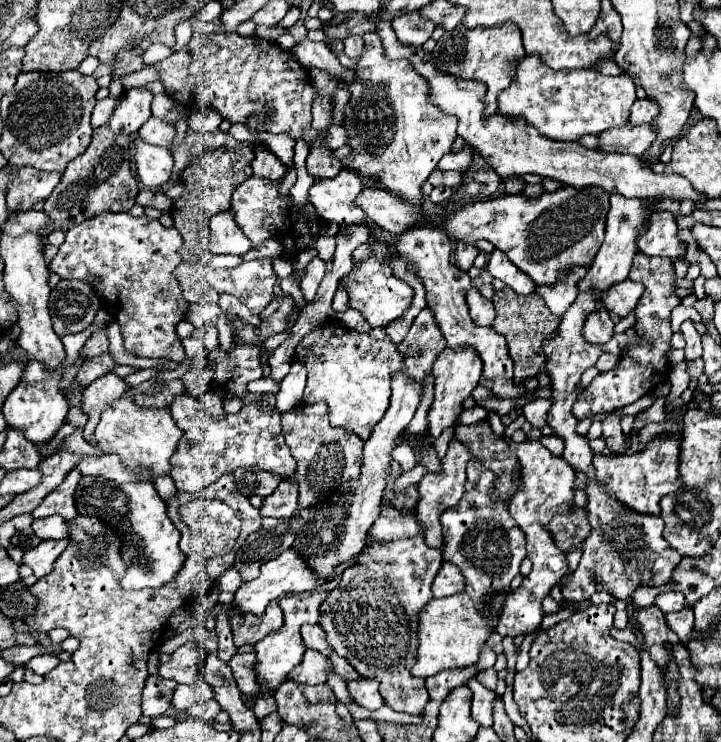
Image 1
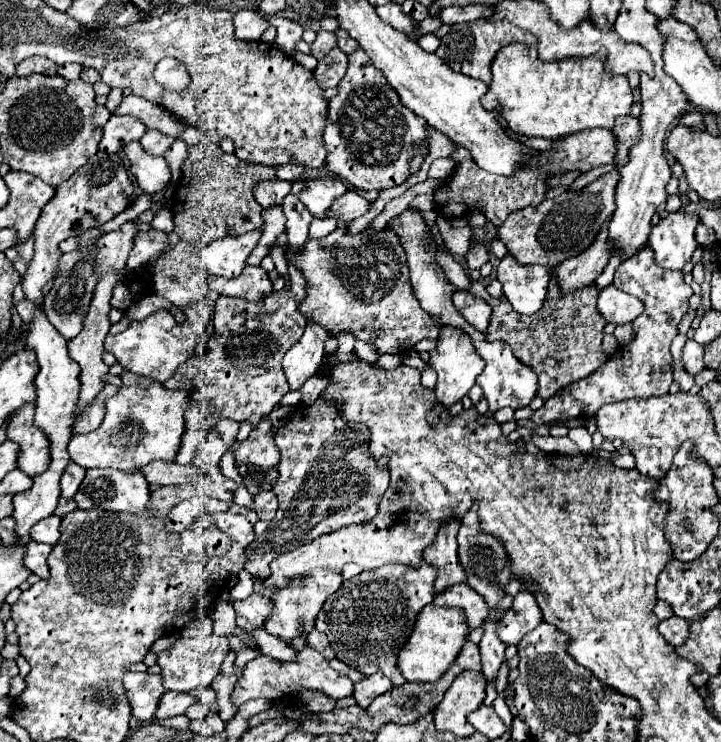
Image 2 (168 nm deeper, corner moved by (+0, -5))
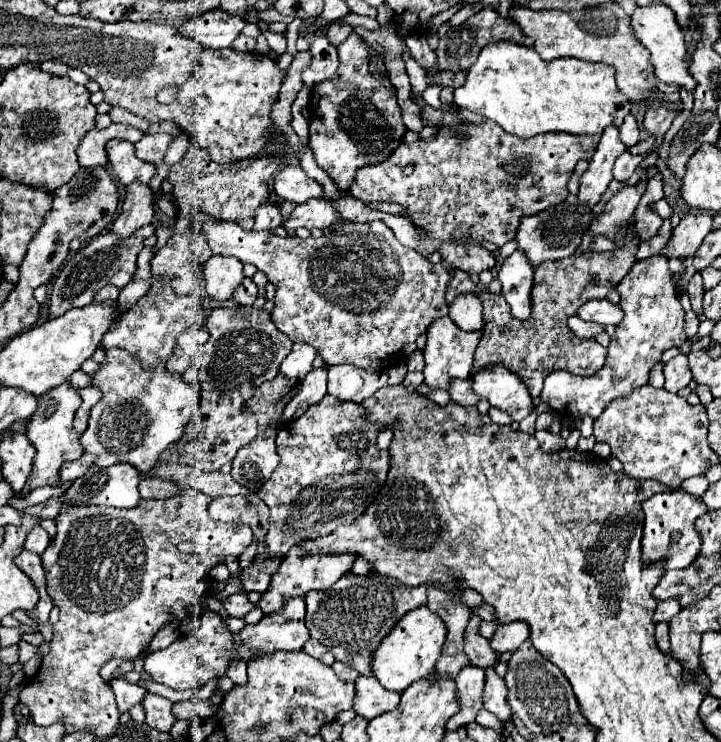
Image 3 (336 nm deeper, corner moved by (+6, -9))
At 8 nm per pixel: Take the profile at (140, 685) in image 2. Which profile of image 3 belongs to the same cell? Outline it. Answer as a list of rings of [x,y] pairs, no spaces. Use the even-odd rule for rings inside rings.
[[[115,677],[115,679],[111,679],[111,681],[109,681],[109,685],[111,685],[113,693],[115,693],[117,709],[119,709],[121,713],[125,713],[125,711],[129,711],[133,705],[141,703],[141,701],[143,701],[143,697],[145,697],[145,693],[147,693],[143,687],[133,685],[133,683],[127,683],[127,681],[117,679],[117,677]]]

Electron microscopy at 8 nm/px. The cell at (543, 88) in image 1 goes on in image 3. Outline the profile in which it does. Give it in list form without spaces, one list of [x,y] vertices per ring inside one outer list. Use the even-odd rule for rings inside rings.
[[[499,41],[483,49],[483,53],[471,65],[465,85],[455,91],[455,105],[499,123],[507,133],[521,139],[549,131],[571,135],[601,135],[609,125],[619,127],[623,123],[623,117],[631,109],[627,97],[615,85],[613,67],[605,63],[585,63],[579,59],[553,59],[545,63],[533,47],[515,45],[511,41]]]

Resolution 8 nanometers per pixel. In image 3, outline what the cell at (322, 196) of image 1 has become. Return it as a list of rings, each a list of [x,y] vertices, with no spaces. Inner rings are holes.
[[[285,165],[275,181],[273,181],[273,191],[287,201],[295,201],[297,205],[305,203],[311,197],[321,197],[323,189],[317,181],[309,179],[305,171],[299,165]]]

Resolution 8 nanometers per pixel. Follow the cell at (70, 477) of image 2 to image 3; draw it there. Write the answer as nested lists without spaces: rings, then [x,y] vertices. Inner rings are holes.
[[[83,453],[77,461],[69,461],[69,463],[63,463],[61,465],[61,479],[63,481],[71,481],[71,479],[77,479],[77,477],[83,477],[85,471],[93,465],[93,455],[91,453]]]

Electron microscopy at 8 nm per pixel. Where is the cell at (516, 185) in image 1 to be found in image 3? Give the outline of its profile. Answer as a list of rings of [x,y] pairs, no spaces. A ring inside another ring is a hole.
[[[489,119],[479,123],[465,121],[465,133],[469,133],[469,141],[457,141],[457,133],[449,133],[449,129],[439,129],[439,133],[431,141],[419,139],[415,143],[401,143],[381,165],[367,165],[365,169],[359,169],[353,185],[349,187],[349,193],[365,205],[371,201],[389,201],[401,205],[405,211],[403,217],[429,235],[429,239],[415,249],[423,257],[439,251],[441,243],[449,239],[457,239],[463,243],[471,241],[477,245],[481,245],[483,241],[491,241],[497,247],[503,247],[515,237],[521,217],[535,215],[567,199],[567,181],[577,161],[589,161],[597,149],[597,141],[601,139],[569,133],[544,133],[541,137],[531,137],[529,141],[523,141],[505,133],[497,123]],[[407,165],[413,165],[413,173],[409,177],[403,173]]]

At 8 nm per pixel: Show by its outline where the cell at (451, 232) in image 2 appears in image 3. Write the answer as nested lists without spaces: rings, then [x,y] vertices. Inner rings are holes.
[[[635,219],[629,221],[629,229],[623,237],[615,237],[615,251],[607,253],[575,253],[573,257],[565,257],[561,261],[545,261],[545,265],[537,265],[533,277],[533,315],[525,321],[517,321],[509,313],[509,305],[503,295],[493,295],[489,291],[481,291],[467,273],[453,271],[445,300],[451,304],[455,293],[475,293],[483,303],[483,337],[475,351],[475,361],[471,373],[477,373],[481,367],[489,365],[505,365],[511,373],[517,373],[521,381],[529,387],[531,397],[539,397],[543,389],[543,379],[553,371],[569,371],[573,375],[593,375],[597,373],[607,357],[607,349],[597,345],[593,339],[579,339],[569,327],[567,317],[575,315],[577,307],[587,303],[589,299],[605,297],[613,289],[613,281],[621,281],[633,263],[637,261],[637,247],[641,243],[639,237],[629,241],[629,233],[633,233]]]

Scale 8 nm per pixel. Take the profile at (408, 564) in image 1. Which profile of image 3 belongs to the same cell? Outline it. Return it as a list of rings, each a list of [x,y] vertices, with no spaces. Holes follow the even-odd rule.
[[[345,575],[341,577],[333,589],[327,589],[325,593],[313,591],[305,597],[307,603],[307,629],[311,631],[311,637],[321,641],[327,649],[333,651],[335,659],[341,663],[351,665],[361,675],[373,675],[371,673],[371,655],[379,647],[385,633],[389,633],[395,623],[411,609],[423,607],[427,603],[425,585],[421,587],[407,587],[381,579],[379,575]]]

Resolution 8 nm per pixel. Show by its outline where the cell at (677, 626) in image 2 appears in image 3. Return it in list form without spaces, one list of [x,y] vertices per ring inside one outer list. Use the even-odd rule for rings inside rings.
[[[659,623],[659,625],[657,625],[655,639],[657,639],[659,649],[661,649],[663,653],[669,653],[669,625],[667,625],[667,623]]]

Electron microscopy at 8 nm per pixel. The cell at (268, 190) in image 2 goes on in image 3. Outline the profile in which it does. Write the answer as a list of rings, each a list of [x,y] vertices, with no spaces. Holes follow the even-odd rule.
[[[265,203],[257,209],[257,215],[255,215],[255,225],[253,229],[255,231],[275,231],[279,225],[283,223],[283,217],[281,217],[281,211],[279,211],[279,205],[273,205],[273,203]]]

